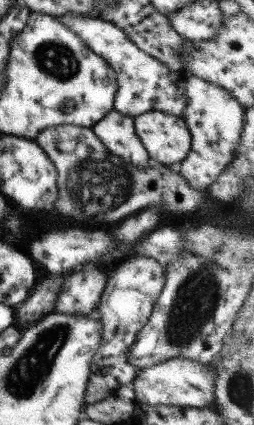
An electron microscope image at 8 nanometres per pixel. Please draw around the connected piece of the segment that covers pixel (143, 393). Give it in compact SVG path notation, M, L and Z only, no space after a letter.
M174 357L138 370L133 377L132 388L136 402L176 407L207 407L214 404L213 380L210 364Z

